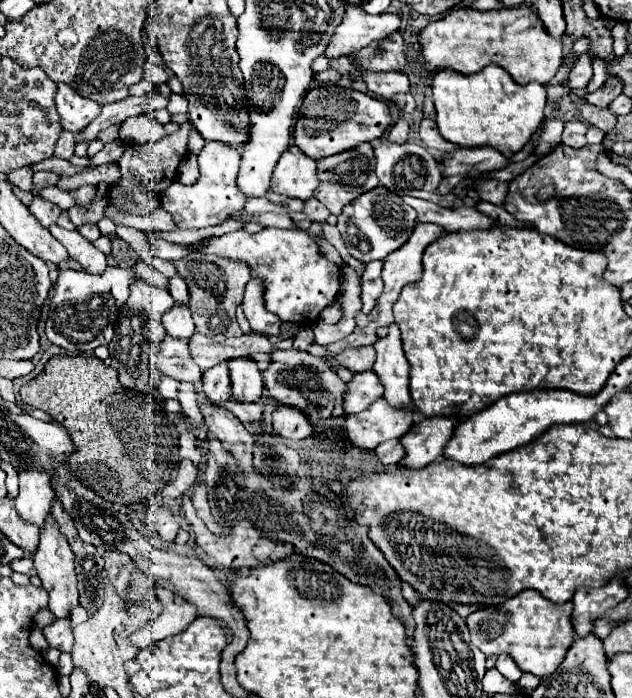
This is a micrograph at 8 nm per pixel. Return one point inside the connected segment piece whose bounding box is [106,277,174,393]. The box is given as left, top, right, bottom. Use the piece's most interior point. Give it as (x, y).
(139, 330)

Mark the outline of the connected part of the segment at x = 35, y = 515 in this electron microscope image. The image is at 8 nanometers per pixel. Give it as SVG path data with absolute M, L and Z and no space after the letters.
M22 471L20 495L16 497L14 503L22 521L34 523L42 529L54 503L54 493L52 493L48 475L38 471Z

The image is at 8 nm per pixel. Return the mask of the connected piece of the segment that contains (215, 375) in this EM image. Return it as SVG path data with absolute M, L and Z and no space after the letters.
M226 363L204 371L202 391L212 405L224 405L230 399L230 377Z

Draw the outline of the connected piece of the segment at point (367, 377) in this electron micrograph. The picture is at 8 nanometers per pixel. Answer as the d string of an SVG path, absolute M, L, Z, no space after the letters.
M374 371L356 373L352 377L352 381L346 385L342 409L346 415L360 413L360 411L368 409L376 399L380 399L382 393L384 393L384 387L380 385L380 379L376 377Z

